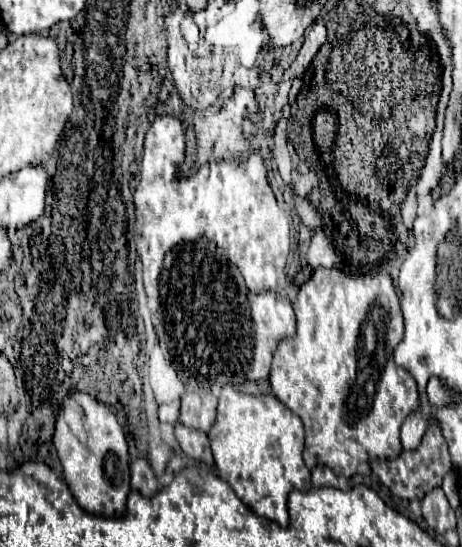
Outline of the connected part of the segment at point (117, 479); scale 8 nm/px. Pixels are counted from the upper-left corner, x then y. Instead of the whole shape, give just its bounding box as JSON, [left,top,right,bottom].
[53,392,129,518]

